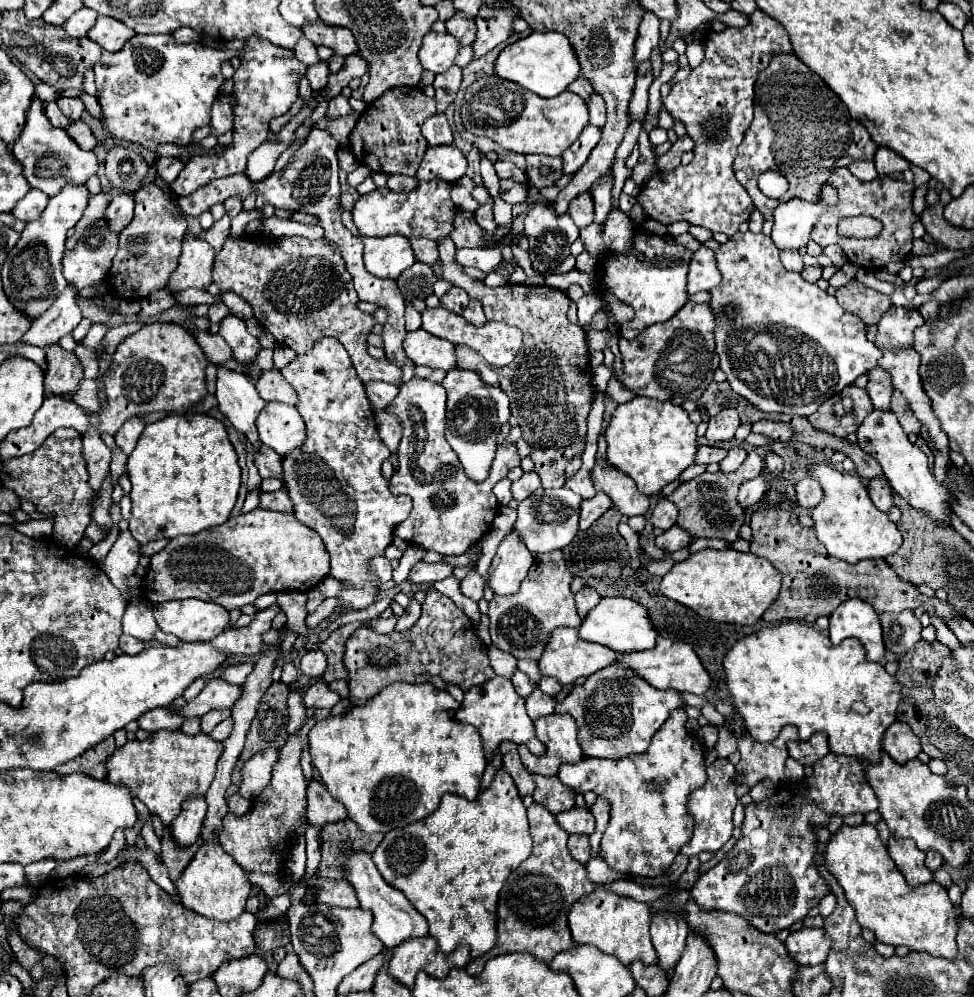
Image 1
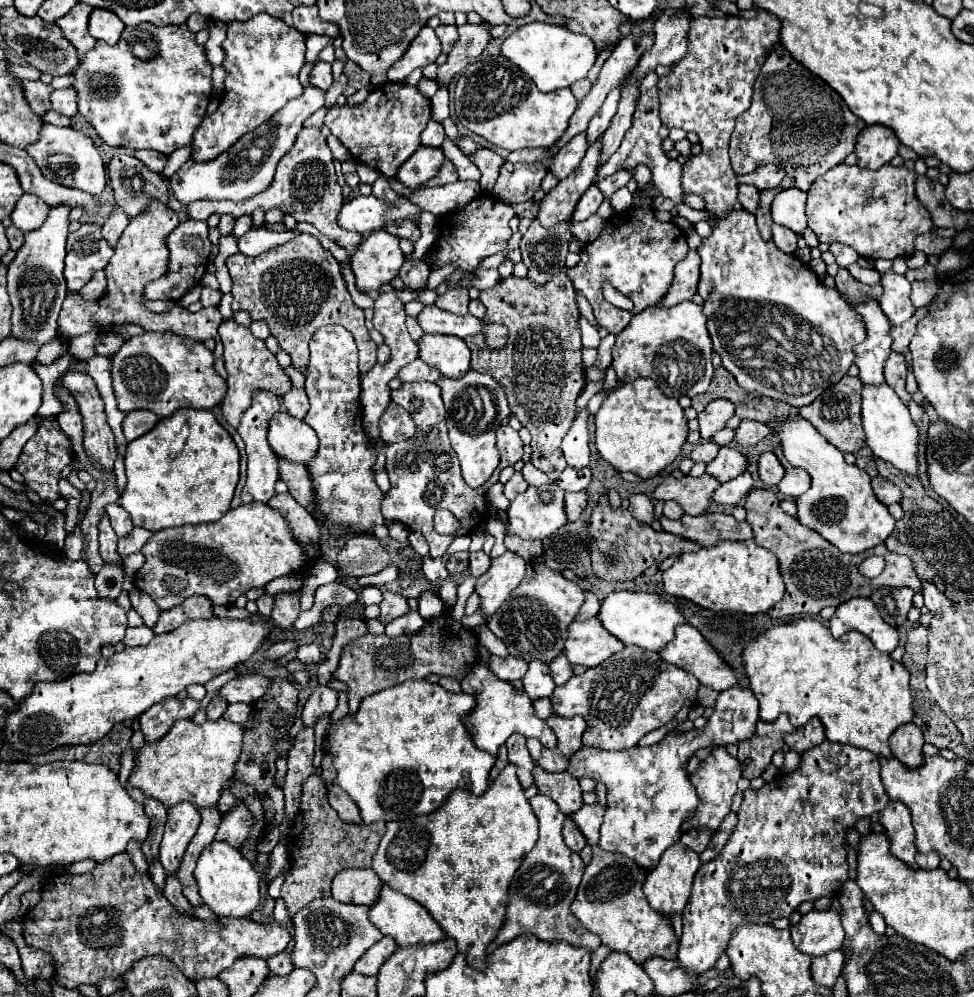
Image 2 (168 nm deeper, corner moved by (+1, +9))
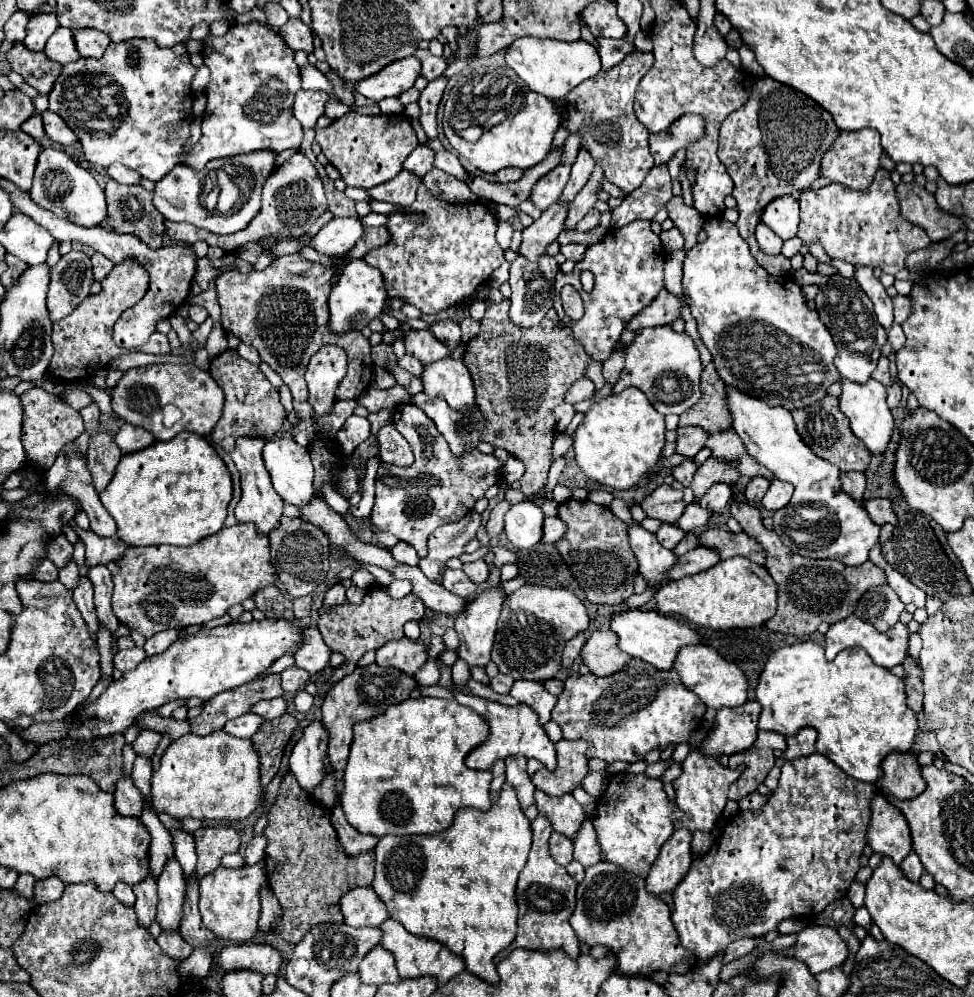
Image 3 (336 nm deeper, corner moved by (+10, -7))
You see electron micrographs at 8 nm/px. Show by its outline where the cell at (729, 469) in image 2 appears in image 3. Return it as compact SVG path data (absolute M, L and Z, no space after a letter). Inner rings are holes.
M715 484L705 496L703 500L699 500L699 506L709 510L711 514L723 514L727 504L731 500L731 486L727 484Z

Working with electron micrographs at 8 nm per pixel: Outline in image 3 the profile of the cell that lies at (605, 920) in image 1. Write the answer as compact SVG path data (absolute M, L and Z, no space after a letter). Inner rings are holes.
M601 860L585 868L585 880L577 886L577 906L571 926L581 942L607 946L619 960L619 970L627 976L651 976L653 972L685 974L695 968L695 956L679 942L671 922L669 906L645 890L645 878Z

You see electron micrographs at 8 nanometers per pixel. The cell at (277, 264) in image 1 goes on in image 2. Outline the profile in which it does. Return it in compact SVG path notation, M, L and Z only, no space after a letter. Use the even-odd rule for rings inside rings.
M300 234L256 258L236 252L226 260L226 266L234 282L232 308L250 312L252 320L264 320L270 334L290 354L296 368L308 364L308 340L314 330L324 324L340 324L354 336L362 374L376 364L376 344L370 340L364 326L364 312L352 302L346 290L340 264L312 234Z

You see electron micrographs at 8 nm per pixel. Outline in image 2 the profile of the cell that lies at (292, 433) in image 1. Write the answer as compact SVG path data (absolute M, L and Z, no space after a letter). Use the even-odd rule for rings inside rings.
M288 412L274 414L268 426L268 442L276 454L298 464L306 464L318 450L316 432Z

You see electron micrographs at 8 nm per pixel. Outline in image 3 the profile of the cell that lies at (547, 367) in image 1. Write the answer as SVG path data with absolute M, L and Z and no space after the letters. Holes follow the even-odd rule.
M503 300L501 304L489 304L487 314L481 320L479 334L467 344L465 352L465 366L469 368L475 392L477 392L477 404L485 418L485 428L481 430L481 440L489 442L493 448L503 448L511 456L519 458L525 464L525 474L521 478L521 492L525 496L537 492L545 486L549 466L551 466L551 444L555 436L555 418L553 408L563 402L565 392L569 386L581 378L585 378L589 356L585 356L585 350L581 344L577 344L569 330L565 330L557 318L557 312L551 308L541 320L539 326L533 328L513 328L509 324L509 300Z

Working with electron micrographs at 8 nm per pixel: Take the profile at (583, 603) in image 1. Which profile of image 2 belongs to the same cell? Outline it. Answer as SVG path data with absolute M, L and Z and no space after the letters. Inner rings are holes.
M586 592L584 596L586 596L586 600L584 600L584 604L582 604L576 620L588 620L588 618L594 618L598 614L598 608L600 608L598 598L592 592Z

